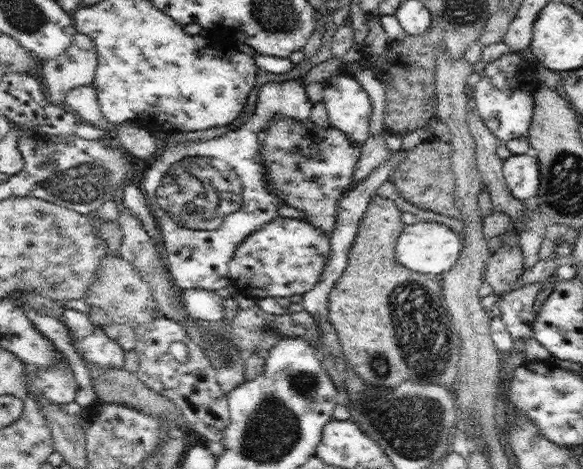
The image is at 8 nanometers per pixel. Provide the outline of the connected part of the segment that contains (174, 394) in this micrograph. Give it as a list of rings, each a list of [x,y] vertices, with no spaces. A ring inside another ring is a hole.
[[[156,318],[150,326],[138,326],[135,329],[136,346],[140,364],[137,377],[150,390],[160,394],[166,400],[173,402],[181,413],[181,420],[192,427],[198,434],[204,436],[206,442],[222,442],[224,428],[229,422],[229,404],[227,394],[217,381],[215,367],[206,356],[203,347],[196,345],[180,323],[163,318]],[[185,342],[188,346],[188,360],[178,362],[168,352],[168,343]]]

